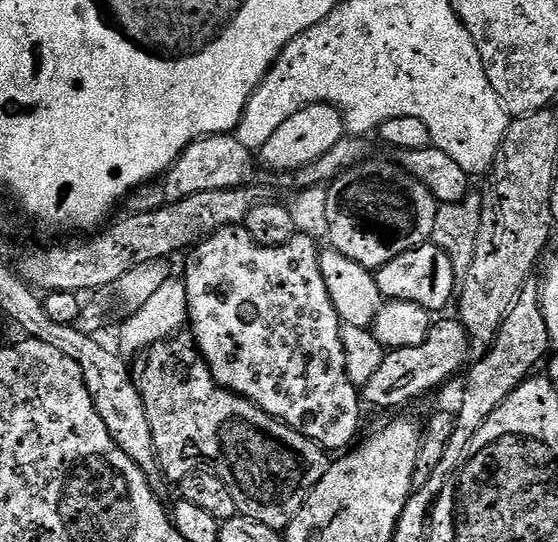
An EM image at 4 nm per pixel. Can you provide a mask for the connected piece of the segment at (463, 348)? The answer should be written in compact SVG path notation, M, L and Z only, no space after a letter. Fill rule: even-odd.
M459 319L444 320L441 324L440 321L433 323L432 333L428 335L426 342L422 342L422 346L394 348L385 355L374 378L370 378L370 382L363 385L363 399L367 403L369 400L376 408L400 408L403 404L434 391L439 384L446 383L460 371L461 375L469 363L468 356L470 357L468 331Z

